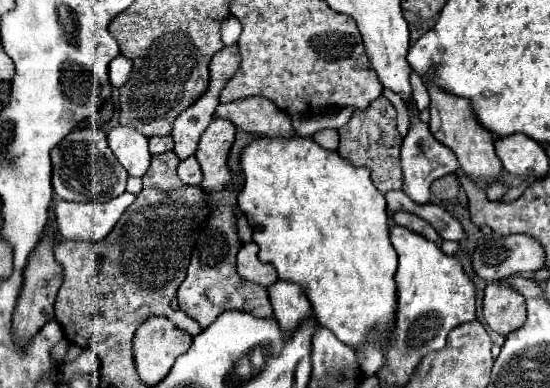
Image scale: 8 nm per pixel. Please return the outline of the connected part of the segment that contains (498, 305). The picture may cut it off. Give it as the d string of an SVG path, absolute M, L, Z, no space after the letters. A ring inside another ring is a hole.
M491 282L485 288L483 316L493 332L507 336L525 322L525 298L509 286Z

